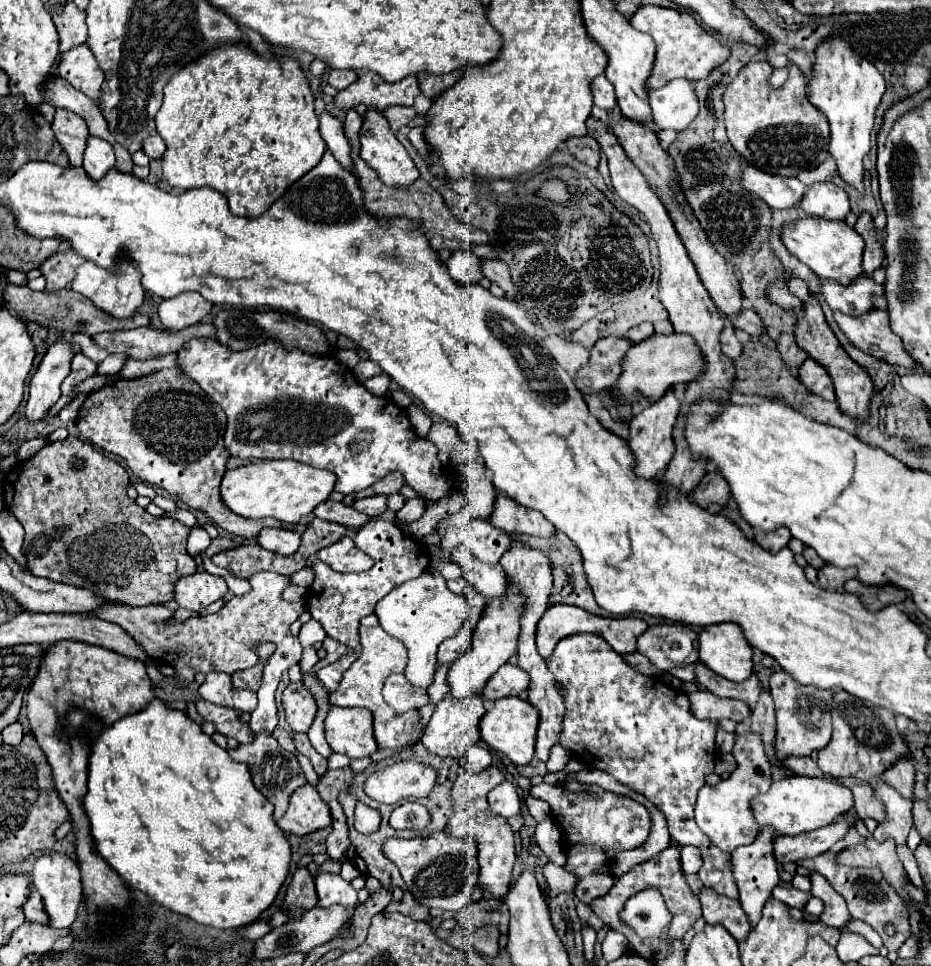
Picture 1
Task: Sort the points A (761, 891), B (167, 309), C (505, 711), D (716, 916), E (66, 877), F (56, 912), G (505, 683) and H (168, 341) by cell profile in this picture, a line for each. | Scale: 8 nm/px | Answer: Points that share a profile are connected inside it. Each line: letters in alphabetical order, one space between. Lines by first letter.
A
B
C
D
E F
G
H

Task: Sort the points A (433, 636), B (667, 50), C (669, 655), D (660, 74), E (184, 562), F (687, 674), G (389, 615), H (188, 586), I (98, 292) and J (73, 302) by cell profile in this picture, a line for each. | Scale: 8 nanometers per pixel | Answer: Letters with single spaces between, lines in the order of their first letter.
A G
B D
C
E
F
H
I
J

